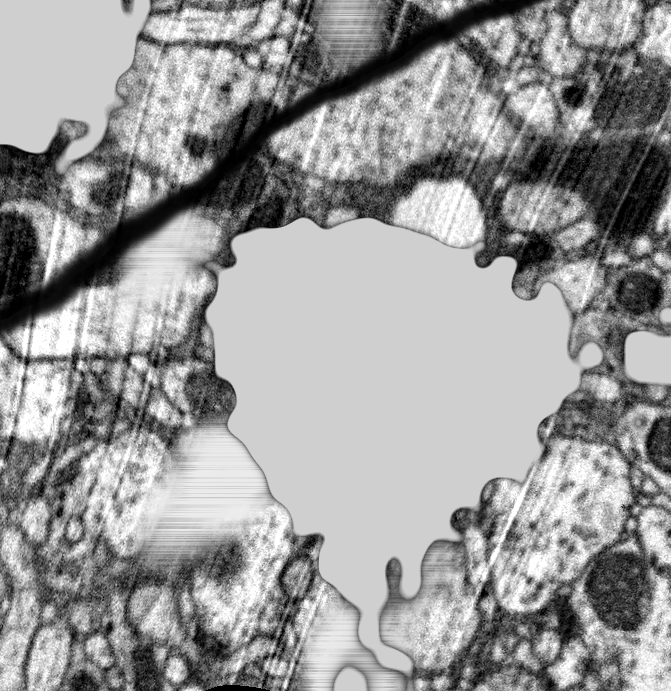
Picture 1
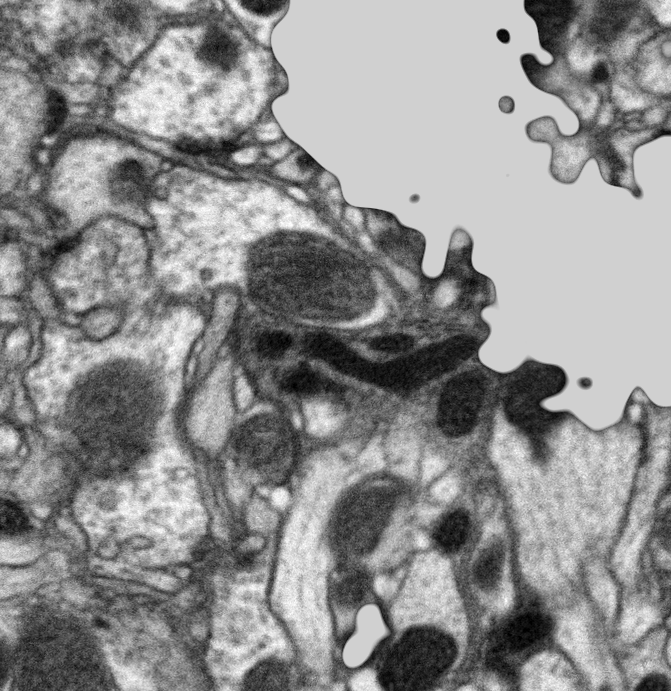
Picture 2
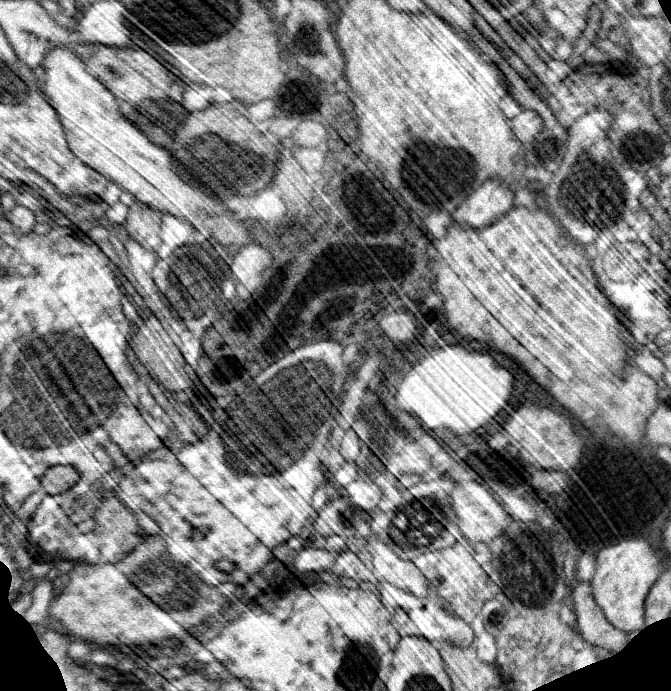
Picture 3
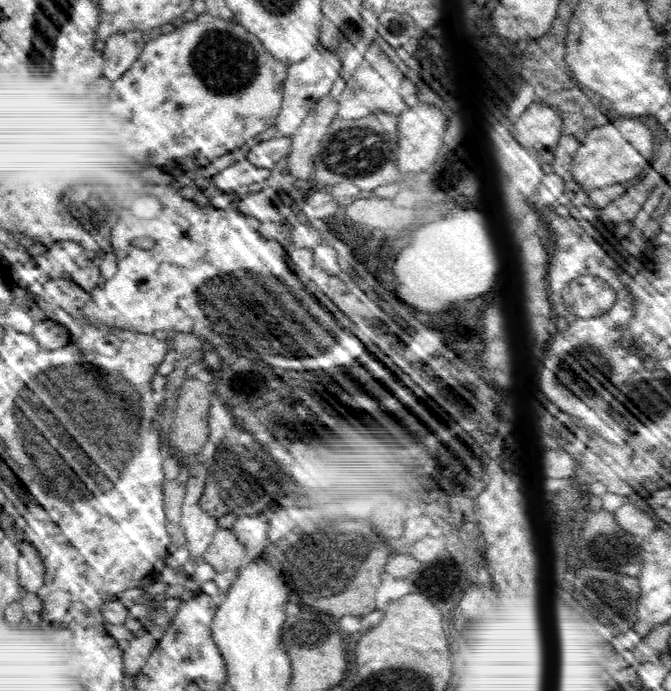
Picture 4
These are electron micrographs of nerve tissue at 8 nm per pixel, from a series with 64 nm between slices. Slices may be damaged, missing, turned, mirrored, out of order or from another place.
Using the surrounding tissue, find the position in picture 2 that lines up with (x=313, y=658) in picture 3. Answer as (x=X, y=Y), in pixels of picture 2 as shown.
(x=187, y=82)

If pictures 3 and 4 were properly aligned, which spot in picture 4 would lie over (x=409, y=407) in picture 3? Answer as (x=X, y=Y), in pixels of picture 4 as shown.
(x=405, y=259)

